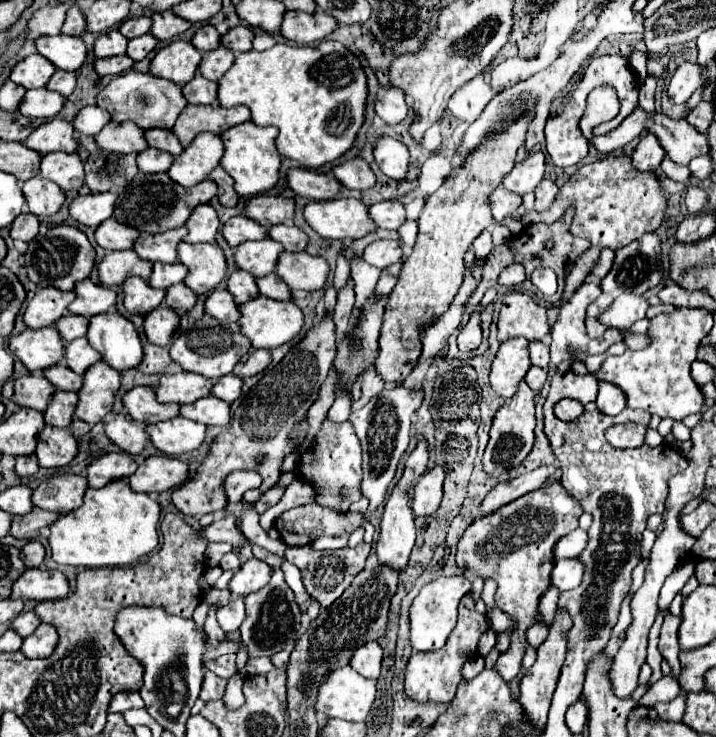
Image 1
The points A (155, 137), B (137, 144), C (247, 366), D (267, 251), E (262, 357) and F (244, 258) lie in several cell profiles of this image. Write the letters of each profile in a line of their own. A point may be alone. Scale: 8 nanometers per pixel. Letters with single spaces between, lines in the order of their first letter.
A
B
C E
D F

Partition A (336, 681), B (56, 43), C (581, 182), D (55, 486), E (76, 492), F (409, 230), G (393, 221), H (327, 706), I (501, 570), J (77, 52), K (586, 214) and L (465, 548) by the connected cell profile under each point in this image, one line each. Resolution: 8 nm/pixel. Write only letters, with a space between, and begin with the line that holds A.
A H
B J
C K
D E
F
G
I L

